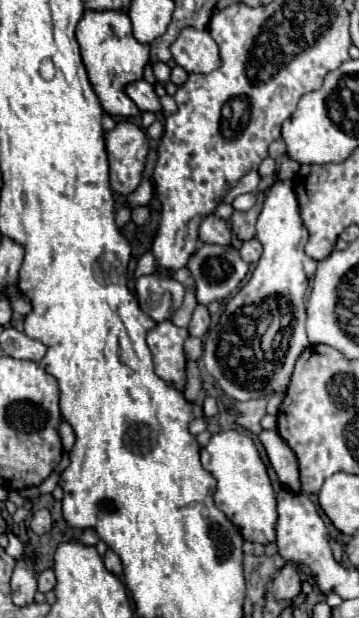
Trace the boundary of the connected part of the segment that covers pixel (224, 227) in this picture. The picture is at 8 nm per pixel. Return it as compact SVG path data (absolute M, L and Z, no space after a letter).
M214 213L204 217L200 227L198 227L198 235L204 243L216 243L216 245L230 245L232 241L232 231L228 227L228 223L220 217L216 217Z

